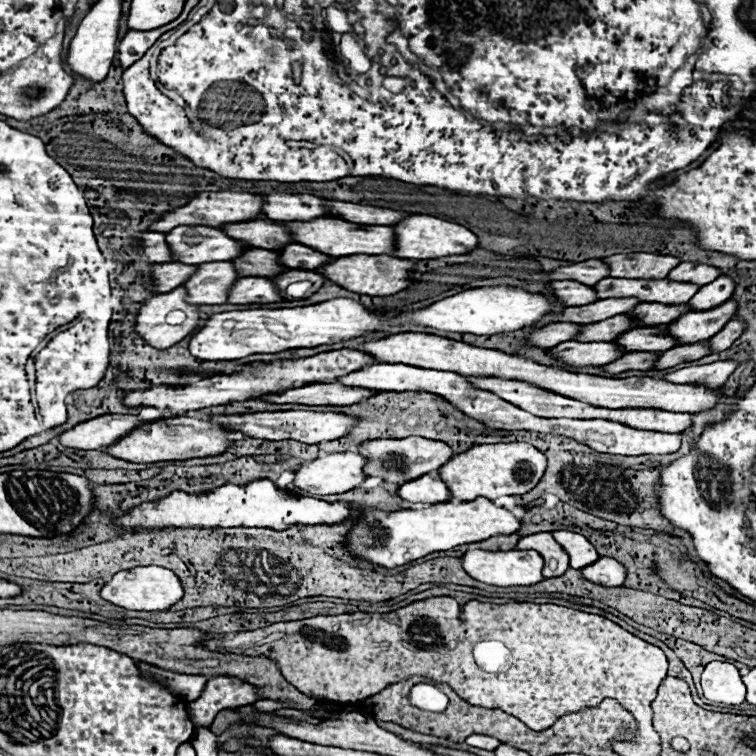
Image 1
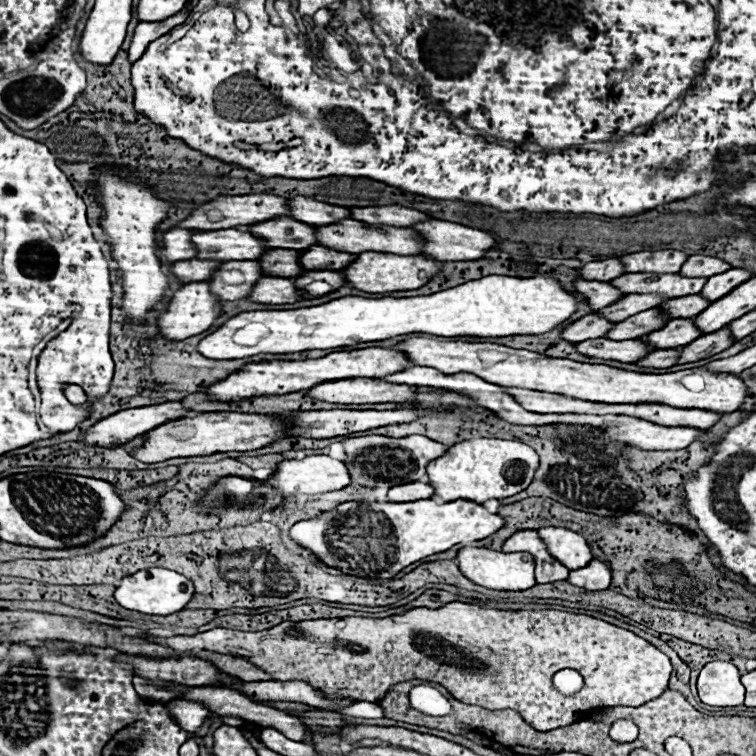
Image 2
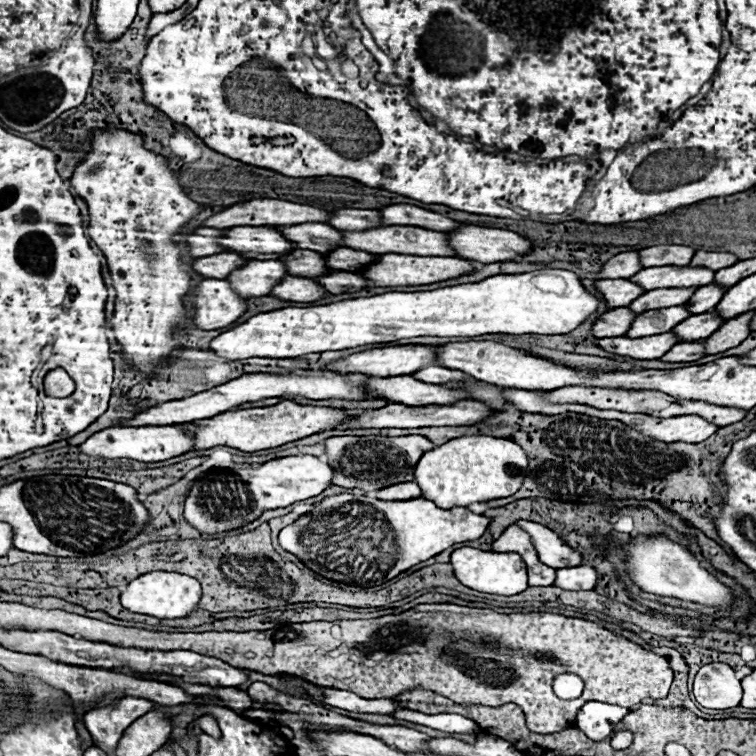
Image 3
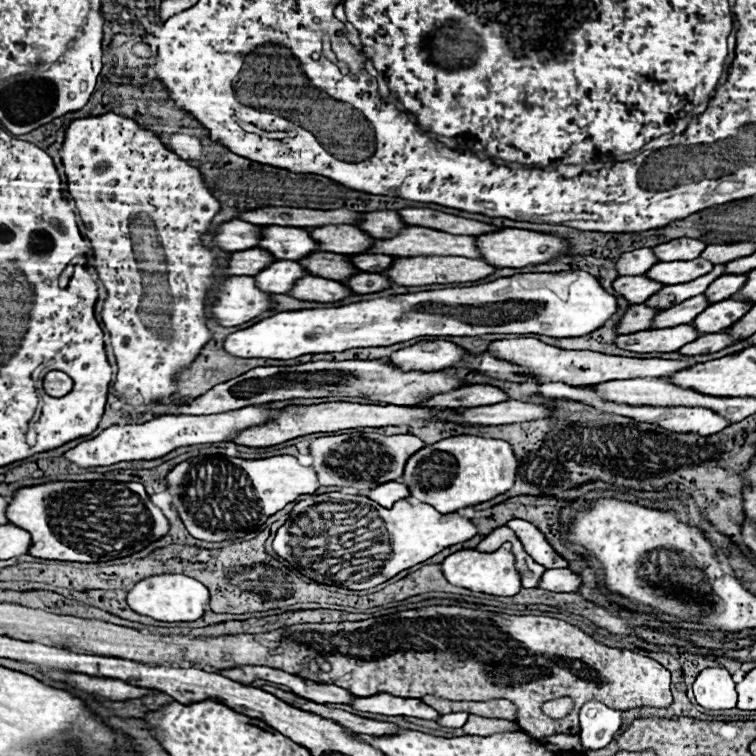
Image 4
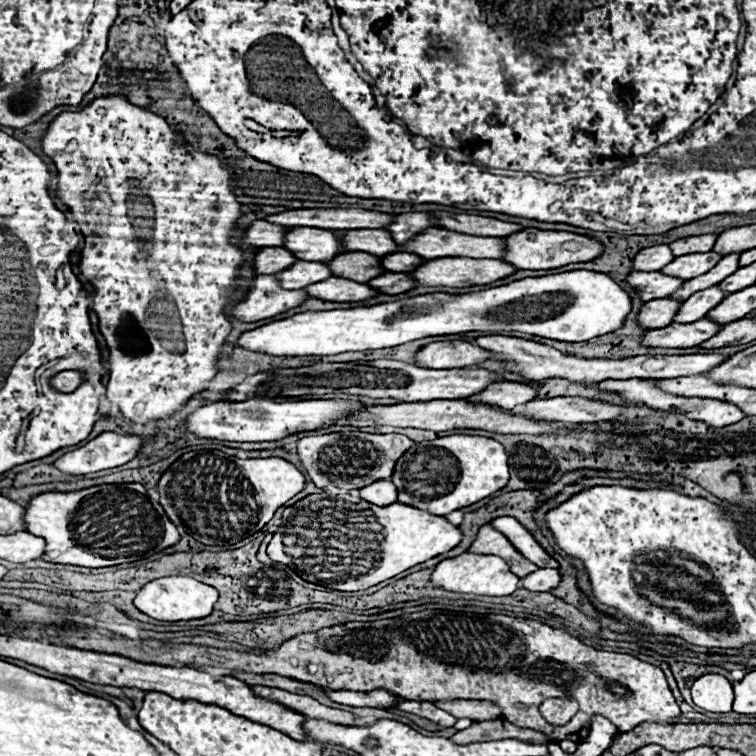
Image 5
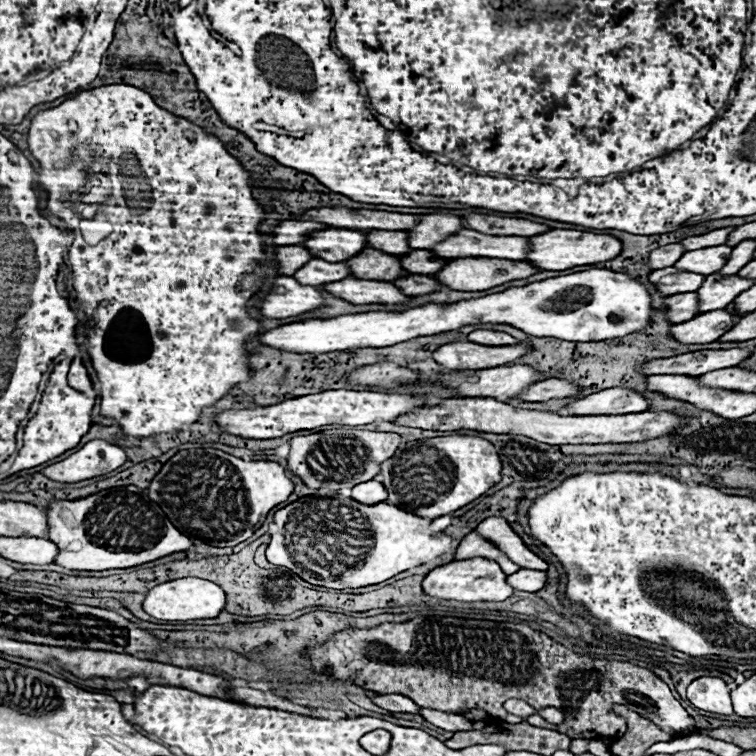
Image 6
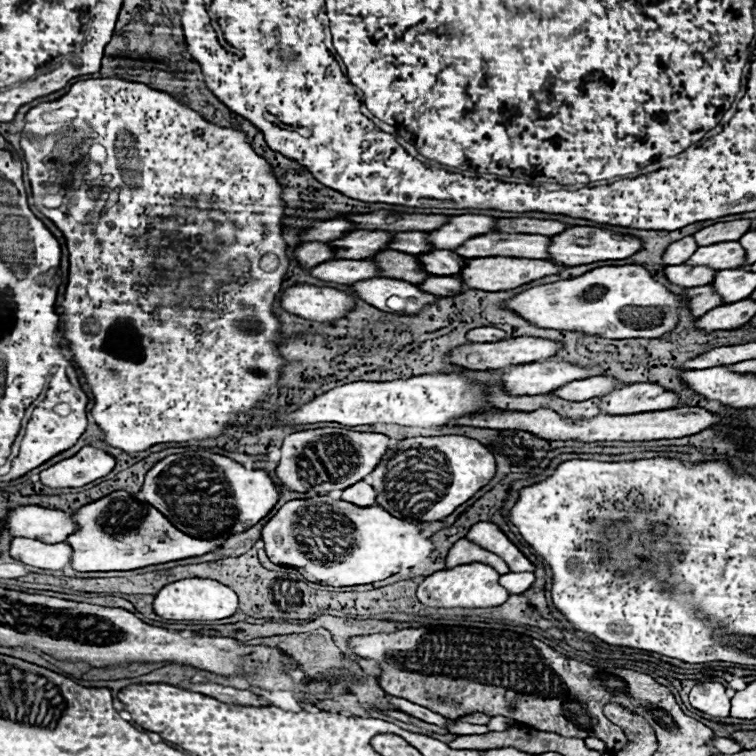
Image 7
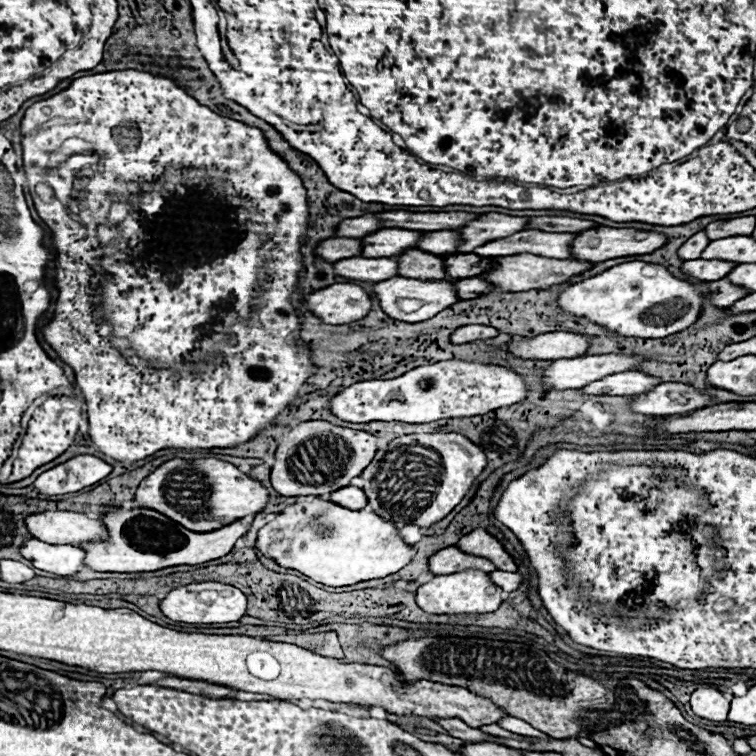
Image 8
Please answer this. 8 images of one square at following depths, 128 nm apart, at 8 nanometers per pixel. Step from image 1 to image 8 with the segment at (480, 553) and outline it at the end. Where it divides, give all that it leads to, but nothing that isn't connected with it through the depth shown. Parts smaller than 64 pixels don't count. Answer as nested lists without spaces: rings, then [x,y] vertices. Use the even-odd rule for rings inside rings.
[[[464,570],[446,576],[434,576],[430,582],[418,588],[416,602],[428,614],[490,614],[496,612],[504,602],[504,592],[490,582],[486,572]]]

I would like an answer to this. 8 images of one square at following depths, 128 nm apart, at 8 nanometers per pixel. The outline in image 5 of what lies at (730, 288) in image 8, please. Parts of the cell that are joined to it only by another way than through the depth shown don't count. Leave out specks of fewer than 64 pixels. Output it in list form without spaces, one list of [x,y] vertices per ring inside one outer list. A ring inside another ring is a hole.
[[[674,298],[650,300],[642,306],[638,314],[638,322],[642,328],[664,328],[674,322],[674,316],[680,306],[682,300],[674,300]]]

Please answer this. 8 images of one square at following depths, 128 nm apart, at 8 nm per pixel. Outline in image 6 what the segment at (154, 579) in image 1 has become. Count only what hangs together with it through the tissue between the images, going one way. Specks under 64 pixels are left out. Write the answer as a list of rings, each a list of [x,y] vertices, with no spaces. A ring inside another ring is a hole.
[[[178,578],[164,584],[154,586],[144,600],[144,610],[158,618],[168,622],[186,622],[186,620],[204,620],[204,618],[216,618],[224,606],[226,606],[226,594],[224,590],[204,578]]]

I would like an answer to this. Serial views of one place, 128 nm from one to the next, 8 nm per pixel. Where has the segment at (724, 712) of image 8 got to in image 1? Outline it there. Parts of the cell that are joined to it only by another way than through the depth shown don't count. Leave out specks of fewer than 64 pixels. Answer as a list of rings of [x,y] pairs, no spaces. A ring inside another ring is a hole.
[[[712,662],[702,672],[704,698],[718,704],[742,704],[746,700],[746,686],[740,680],[738,668],[728,662]]]

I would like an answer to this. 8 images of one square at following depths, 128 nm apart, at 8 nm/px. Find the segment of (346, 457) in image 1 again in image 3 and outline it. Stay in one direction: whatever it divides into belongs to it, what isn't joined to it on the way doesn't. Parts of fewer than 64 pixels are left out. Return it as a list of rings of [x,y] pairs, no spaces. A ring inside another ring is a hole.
[[[286,456],[268,460],[264,464],[234,464],[232,468],[210,468],[206,476],[198,478],[194,486],[190,488],[186,500],[184,500],[184,518],[190,522],[198,532],[202,534],[220,534],[220,532],[232,532],[238,530],[256,518],[260,518],[266,510],[286,508],[294,502],[318,496],[322,490],[326,490],[332,482],[334,470],[318,456]]]

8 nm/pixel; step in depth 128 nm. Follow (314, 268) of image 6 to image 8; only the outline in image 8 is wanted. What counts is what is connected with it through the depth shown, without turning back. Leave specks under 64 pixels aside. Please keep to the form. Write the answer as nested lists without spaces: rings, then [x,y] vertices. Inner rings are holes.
[[[354,256],[334,262],[334,272],[350,282],[382,282],[398,274],[398,260]]]

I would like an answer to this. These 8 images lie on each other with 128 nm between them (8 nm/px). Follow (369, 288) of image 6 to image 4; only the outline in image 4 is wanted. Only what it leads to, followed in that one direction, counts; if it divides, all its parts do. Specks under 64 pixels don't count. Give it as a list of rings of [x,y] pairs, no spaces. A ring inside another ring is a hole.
[[[304,276],[294,284],[290,296],[306,302],[338,302],[354,292],[346,288],[342,282],[320,278],[320,276]]]

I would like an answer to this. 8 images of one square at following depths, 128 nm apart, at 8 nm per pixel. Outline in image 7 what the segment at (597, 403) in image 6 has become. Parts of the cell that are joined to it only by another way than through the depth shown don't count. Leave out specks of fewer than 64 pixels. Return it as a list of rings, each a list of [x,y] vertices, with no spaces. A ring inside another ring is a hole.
[[[638,382],[628,384],[620,390],[614,390],[600,398],[600,410],[608,414],[638,414],[638,412],[660,412],[678,408],[680,396],[672,390],[666,390],[658,384]]]

